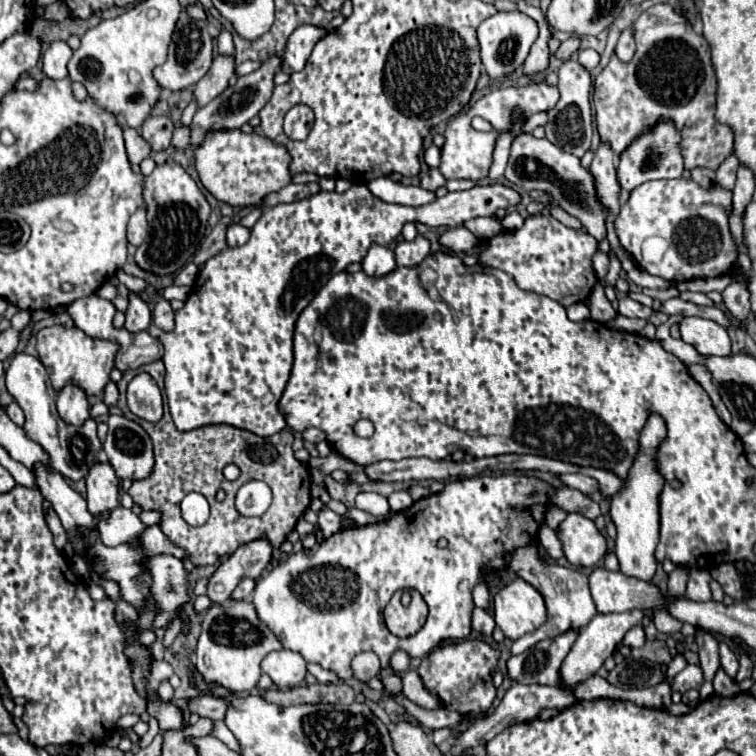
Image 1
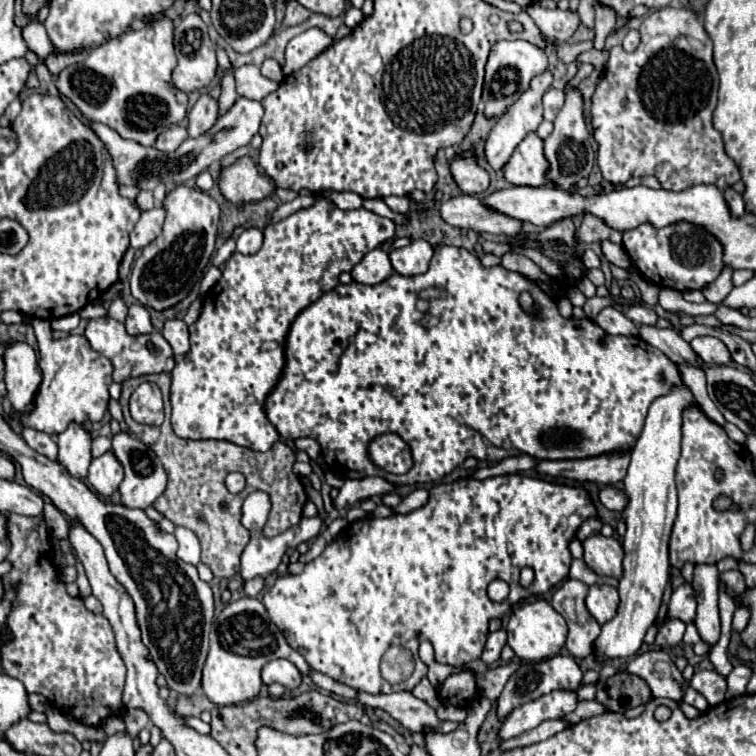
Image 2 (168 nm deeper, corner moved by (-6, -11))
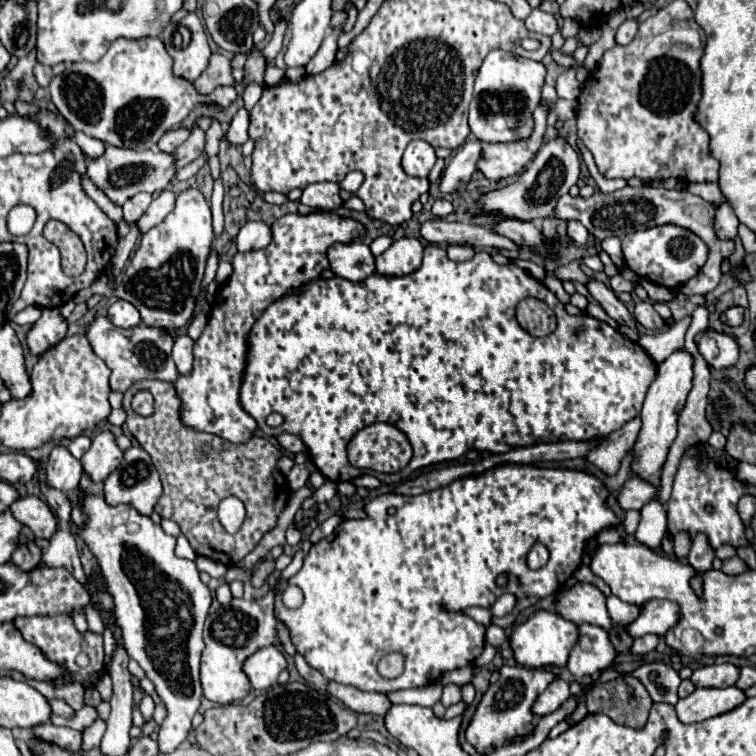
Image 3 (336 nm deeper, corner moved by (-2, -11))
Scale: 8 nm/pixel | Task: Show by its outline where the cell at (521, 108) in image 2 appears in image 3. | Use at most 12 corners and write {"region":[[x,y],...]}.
{"region":[[465,142],[445,166],[439,192],[451,194],[477,170],[481,142]]}

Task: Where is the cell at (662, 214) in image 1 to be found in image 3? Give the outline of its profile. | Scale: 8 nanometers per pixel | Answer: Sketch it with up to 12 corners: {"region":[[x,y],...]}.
{"region":[[681,226],[623,236],[625,264],[677,288],[709,250]]}

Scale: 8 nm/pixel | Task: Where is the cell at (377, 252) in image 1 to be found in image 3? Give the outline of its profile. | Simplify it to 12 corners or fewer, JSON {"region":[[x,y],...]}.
{"region":[[359,240],[331,244],[333,274],[351,282],[375,272],[375,256]]}

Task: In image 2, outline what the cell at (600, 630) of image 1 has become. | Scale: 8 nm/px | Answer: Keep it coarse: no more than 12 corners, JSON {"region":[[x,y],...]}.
{"region":[[685,384],[657,398],[623,480],[621,604],[597,662],[635,656],[669,582]]}

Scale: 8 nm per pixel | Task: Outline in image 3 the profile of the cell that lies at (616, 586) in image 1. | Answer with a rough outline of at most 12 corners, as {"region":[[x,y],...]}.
{"region":[[579,582],[557,592],[555,612],[605,630],[613,622],[605,596]]}

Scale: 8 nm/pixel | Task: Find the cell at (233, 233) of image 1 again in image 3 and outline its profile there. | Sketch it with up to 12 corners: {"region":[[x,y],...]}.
{"region":[[247,222],[237,236],[239,252],[265,248],[271,226]]}

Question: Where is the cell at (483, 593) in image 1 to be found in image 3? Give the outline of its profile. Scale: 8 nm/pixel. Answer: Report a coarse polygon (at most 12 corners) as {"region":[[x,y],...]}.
{"region":[[499,626],[487,628],[487,644],[499,648],[507,636]]}

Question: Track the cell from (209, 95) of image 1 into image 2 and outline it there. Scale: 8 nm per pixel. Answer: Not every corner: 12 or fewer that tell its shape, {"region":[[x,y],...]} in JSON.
{"region":[[203,94],[187,114],[189,136],[219,116],[217,98]]}

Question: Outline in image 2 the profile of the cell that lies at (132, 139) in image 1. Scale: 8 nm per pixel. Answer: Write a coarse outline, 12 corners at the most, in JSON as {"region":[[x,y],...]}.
{"region":[[239,96],[205,134],[171,154],[89,126],[121,184],[183,184],[249,144],[263,104]]}

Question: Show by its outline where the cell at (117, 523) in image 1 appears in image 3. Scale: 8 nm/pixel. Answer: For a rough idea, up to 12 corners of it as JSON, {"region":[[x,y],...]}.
{"region":[[71,494],[173,752],[201,704],[209,588],[129,506]]}

